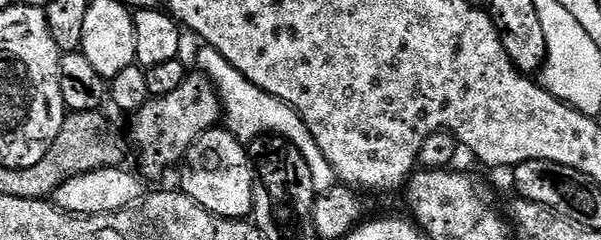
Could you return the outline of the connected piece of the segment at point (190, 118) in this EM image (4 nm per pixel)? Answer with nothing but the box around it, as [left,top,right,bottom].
[131,72,220,179]

